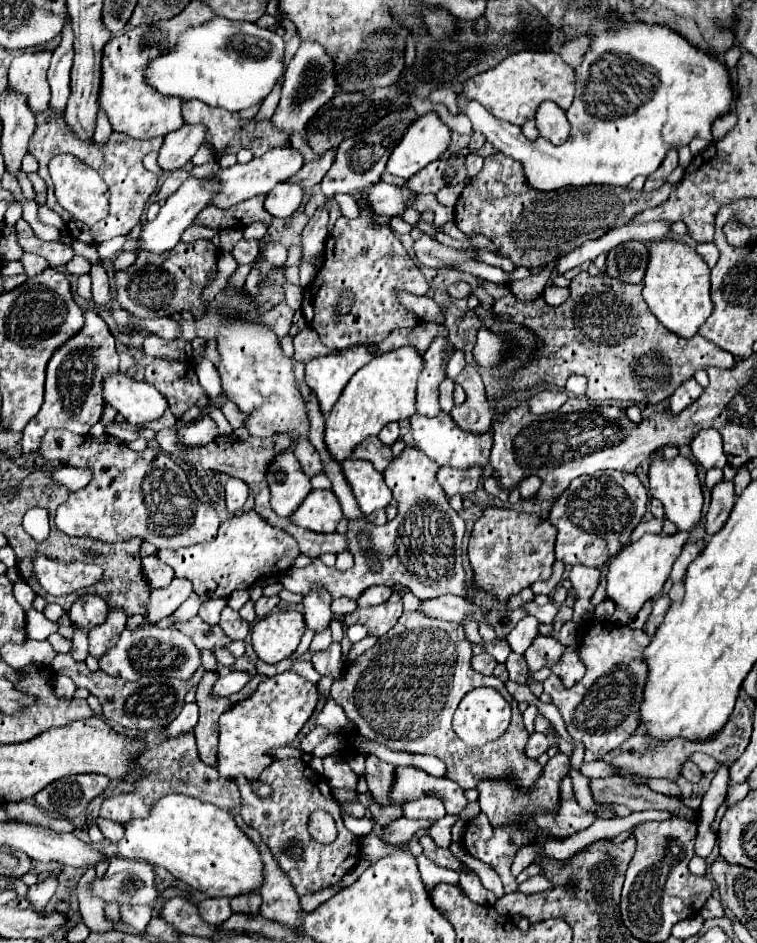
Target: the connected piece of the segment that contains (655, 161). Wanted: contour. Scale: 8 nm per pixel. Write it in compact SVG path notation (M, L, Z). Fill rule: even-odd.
M596 13L596 29L592 33L590 51L586 51L582 65L576 69L576 97L566 119L570 121L570 137L560 147L546 145L542 137L536 141L526 139L520 127L492 117L480 103L464 101L458 95L458 107L472 121L472 129L480 131L500 153L516 159L524 167L524 179L530 189L556 191L562 187L582 185L628 185L634 177L648 177L660 167L668 149L688 145L690 139L702 137L712 141L710 125L716 117L724 115L734 101L732 77L728 69L712 59L708 53L690 45L668 27L648 27L642 23L622 21L614 13Z

